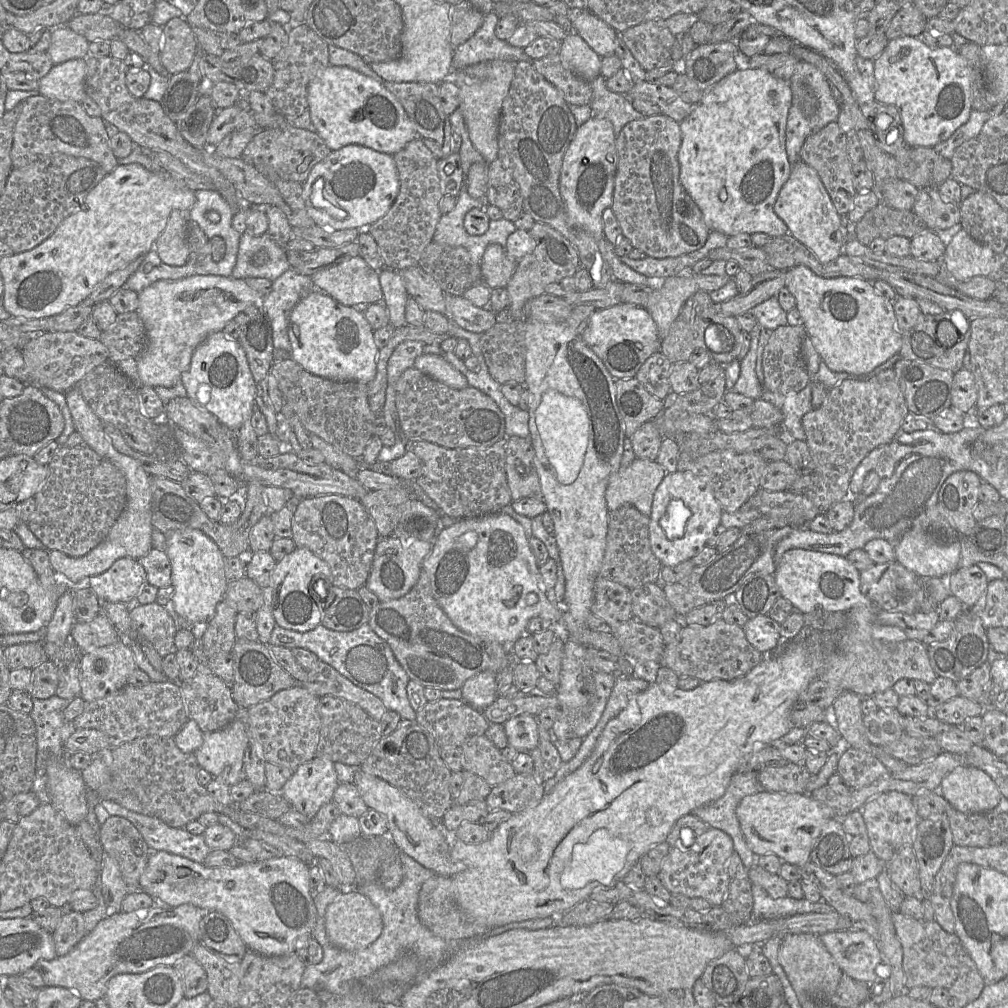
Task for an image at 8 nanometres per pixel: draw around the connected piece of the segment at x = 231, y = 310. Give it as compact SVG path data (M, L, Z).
M193 275L178 280L158 280L139 293L137 313L146 329L147 344L136 358L137 370L142 385L149 387L173 387L181 381L181 375L191 362L192 355L205 338L223 327L230 320L250 305L255 305L262 312L262 301L265 296L250 288L245 279L231 276Z

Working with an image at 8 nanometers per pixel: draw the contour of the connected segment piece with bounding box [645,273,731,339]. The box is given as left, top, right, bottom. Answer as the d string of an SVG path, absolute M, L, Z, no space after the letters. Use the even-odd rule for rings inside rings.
M676 275L664 279L660 289L654 289L649 297L646 310L650 313L664 339L679 316L686 301L699 291L710 293L722 288L731 279L725 275Z

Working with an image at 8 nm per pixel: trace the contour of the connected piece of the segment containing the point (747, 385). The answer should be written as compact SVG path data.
M758 324L751 331L750 349L740 364L740 376L733 387L734 393L740 393L754 400L760 399L765 389L756 374L757 352L762 327Z

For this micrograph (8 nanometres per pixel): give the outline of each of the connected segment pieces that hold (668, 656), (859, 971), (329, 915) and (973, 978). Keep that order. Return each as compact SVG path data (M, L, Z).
M719 618L709 625L689 624L683 627L676 641L665 645L660 665L670 668L679 677L692 676L701 682L709 682L712 680L733 680L744 676L763 658L764 655L748 642L743 628Z
M860 928L830 931L818 936L842 972L865 983L877 977L876 968L881 964L878 944Z
M359 892L339 895L328 907L325 915L325 928L329 941L346 951L362 950L380 936L383 929L382 916L371 900Z
M900 912L893 913L893 923L903 949L907 990L916 986L955 990L965 996L966 1005L980 996L986 982L955 933L946 932L935 920L916 920Z

